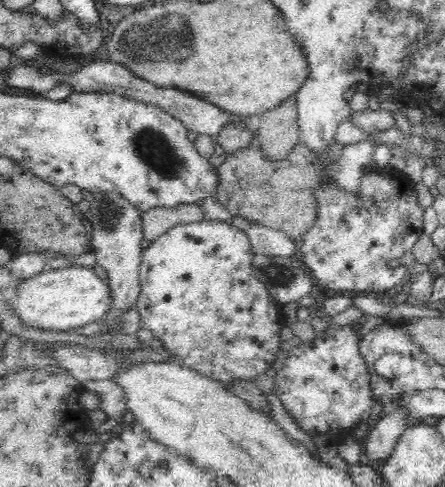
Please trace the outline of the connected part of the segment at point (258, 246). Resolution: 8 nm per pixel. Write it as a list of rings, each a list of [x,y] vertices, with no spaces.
[[[235,218],[235,223],[239,230],[247,234],[253,253],[285,258],[290,258],[296,253],[296,242],[288,239],[284,233],[267,227],[250,226],[240,218]]]

